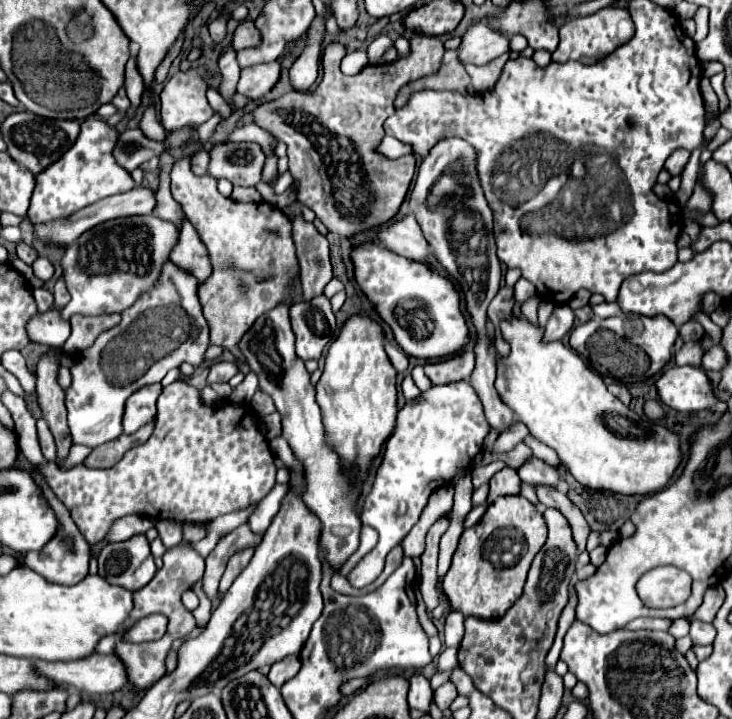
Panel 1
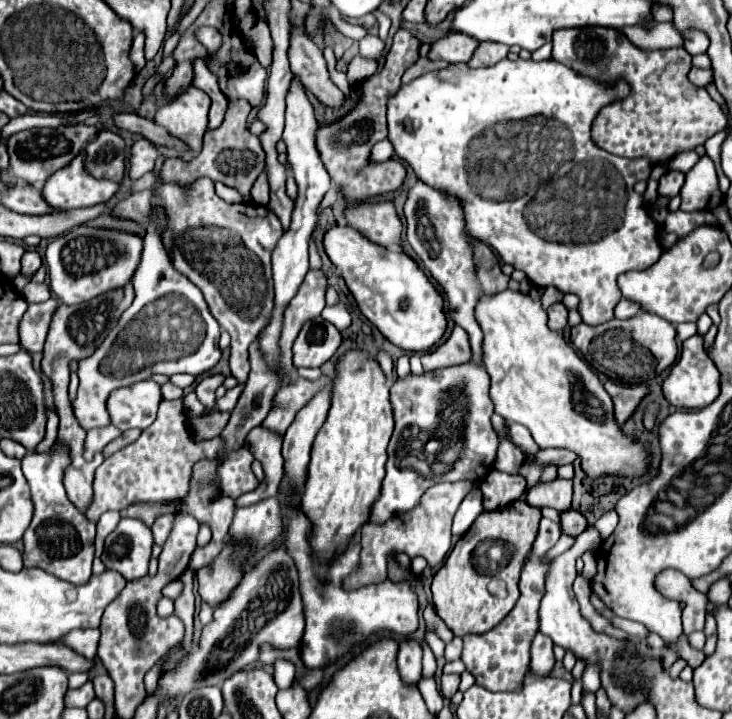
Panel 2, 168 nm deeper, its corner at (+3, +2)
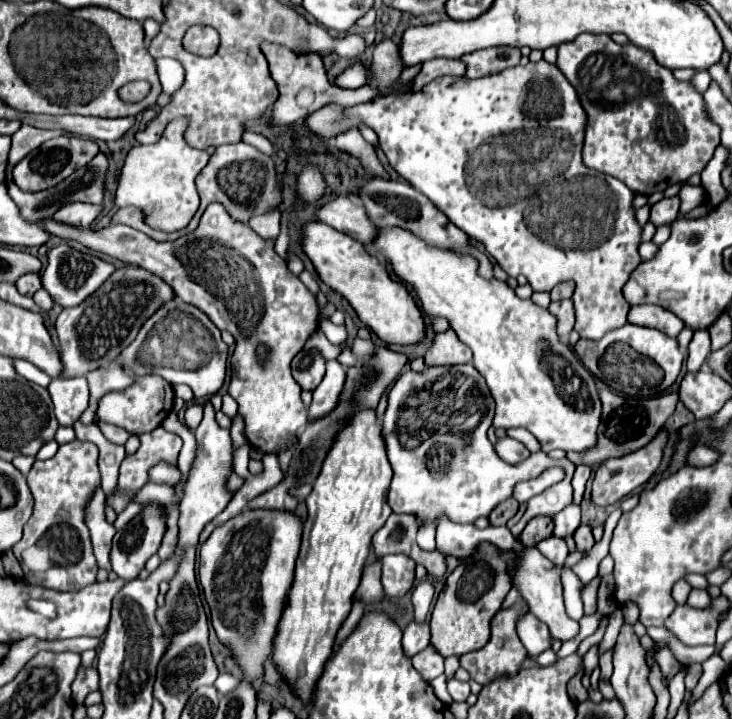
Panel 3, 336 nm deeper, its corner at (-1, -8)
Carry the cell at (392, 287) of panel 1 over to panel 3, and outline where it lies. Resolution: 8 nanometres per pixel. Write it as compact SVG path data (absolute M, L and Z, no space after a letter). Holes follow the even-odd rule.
M322 222L304 224L300 244L304 254L314 264L320 280L334 292L342 294L356 310L358 318L372 332L376 332L378 338L382 338L386 344L416 344L424 338L424 322L418 304L400 282L390 278L386 264L378 262L366 252L364 244Z

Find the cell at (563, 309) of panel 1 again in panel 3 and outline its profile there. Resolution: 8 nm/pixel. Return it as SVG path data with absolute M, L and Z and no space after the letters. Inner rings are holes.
M560 300L560 302L552 302L548 306L550 314L554 314L558 318L558 336L560 340L568 342L568 334L574 328L574 306L572 300Z

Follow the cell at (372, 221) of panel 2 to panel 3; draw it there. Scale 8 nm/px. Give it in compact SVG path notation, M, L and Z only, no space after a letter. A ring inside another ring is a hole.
M338 196L320 206L316 218L362 244L370 244L376 238L376 226L366 216L364 206L348 196Z

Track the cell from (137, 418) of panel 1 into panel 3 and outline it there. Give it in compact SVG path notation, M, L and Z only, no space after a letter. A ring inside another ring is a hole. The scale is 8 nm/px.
M134 376L132 386L128 386L126 390L120 390L120 392L106 392L98 400L96 416L100 422L108 422L108 424L126 428L128 432L140 436L140 434L150 432L162 424L162 420L172 410L172 402L174 402L174 390L168 382L164 382L164 378L160 378L160 376Z

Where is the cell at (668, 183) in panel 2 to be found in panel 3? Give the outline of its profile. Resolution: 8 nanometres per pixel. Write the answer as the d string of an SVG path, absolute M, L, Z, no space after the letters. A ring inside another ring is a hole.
M678 196L662 198L660 202L656 202L650 208L650 220L648 222L652 222L656 228L664 226L664 224L670 224L670 222L674 222L674 218L678 218L678 208L680 208Z

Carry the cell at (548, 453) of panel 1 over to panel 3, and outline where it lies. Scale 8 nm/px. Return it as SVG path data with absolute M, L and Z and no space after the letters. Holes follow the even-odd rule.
M576 466L574 478L572 478L572 486L574 486L574 504L580 504L580 502L582 502L584 486L586 486L586 480L588 480L590 472L592 472L590 466Z

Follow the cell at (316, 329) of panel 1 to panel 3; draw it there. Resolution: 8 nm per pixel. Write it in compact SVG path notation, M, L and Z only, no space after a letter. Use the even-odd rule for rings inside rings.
M302 350L300 354L296 354L296 358L292 360L292 376L296 378L296 382L300 384L302 390L314 390L326 372L326 360L314 352L314 350Z

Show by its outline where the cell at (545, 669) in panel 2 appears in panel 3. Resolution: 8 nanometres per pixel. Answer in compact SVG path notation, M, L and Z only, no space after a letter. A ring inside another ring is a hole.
M526 612L518 618L516 630L530 656L536 656L550 648L548 626L544 626L544 622L540 622L532 612Z

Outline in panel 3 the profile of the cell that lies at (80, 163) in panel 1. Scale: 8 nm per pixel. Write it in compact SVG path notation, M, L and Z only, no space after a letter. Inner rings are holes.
M74 202L74 204L68 204L64 208L60 208L54 218L58 222L64 222L64 224L72 224L76 228L88 228L92 224L92 220L100 214L102 206L92 206L92 204L82 204L82 202Z

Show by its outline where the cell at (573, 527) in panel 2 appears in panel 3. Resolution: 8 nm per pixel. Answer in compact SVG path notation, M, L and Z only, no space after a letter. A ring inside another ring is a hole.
M580 524L580 528L578 528L576 534L574 534L574 540L576 540L576 548L578 548L580 552L588 552L588 550L594 546L594 536L592 536L590 526Z

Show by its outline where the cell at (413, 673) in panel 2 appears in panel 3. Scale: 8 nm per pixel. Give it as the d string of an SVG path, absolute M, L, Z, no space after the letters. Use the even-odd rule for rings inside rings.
M410 622L408 628L404 630L404 638L402 638L402 646L404 652L408 656L418 654L420 650L424 650L430 644L430 627L427 622Z

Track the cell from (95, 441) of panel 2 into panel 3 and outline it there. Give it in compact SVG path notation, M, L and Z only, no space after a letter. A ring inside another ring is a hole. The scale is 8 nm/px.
M100 422L98 426L100 426L102 434L104 434L110 442L114 442L114 444L126 444L126 440L132 436L132 434L128 434L124 428L116 428L116 426L110 426L110 424L104 424L104 422Z

